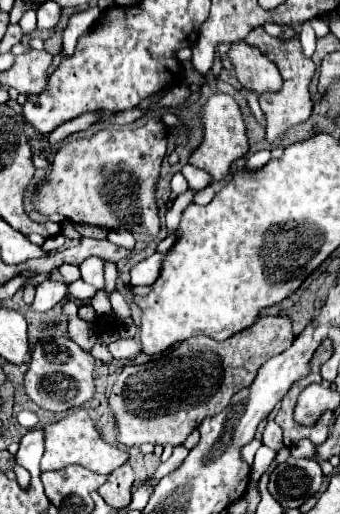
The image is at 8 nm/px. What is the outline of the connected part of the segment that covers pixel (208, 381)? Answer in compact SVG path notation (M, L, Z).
M262 316L254 326L234 334L224 342L216 342L206 336L196 336L174 346L166 354L146 364L134 364L134 366L128 364L120 372L110 392L110 408L114 410L116 422L118 422L118 440L126 446L140 446L146 442L162 444L162 446L166 444L180 446L188 438L188 434L200 426L200 422L206 416L214 416L226 410L232 396L254 382L258 368L268 358L288 350L292 342L294 342L294 334L292 334L292 324L288 316Z

